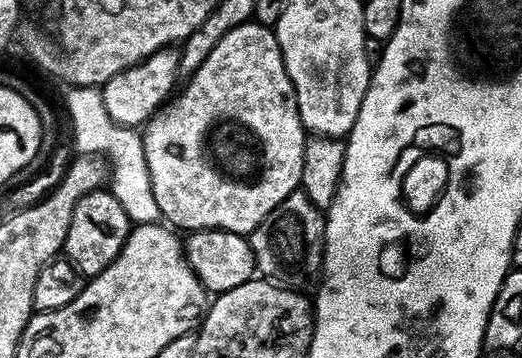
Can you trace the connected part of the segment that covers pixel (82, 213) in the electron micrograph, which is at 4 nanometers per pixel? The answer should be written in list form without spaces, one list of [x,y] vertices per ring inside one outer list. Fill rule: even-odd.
[[[107,188],[93,189],[82,195],[76,208],[72,211],[72,222],[69,223],[65,236],[63,252],[74,262],[83,276],[91,277],[99,274],[114,261],[126,242],[132,228],[132,222],[124,212],[124,207]]]

